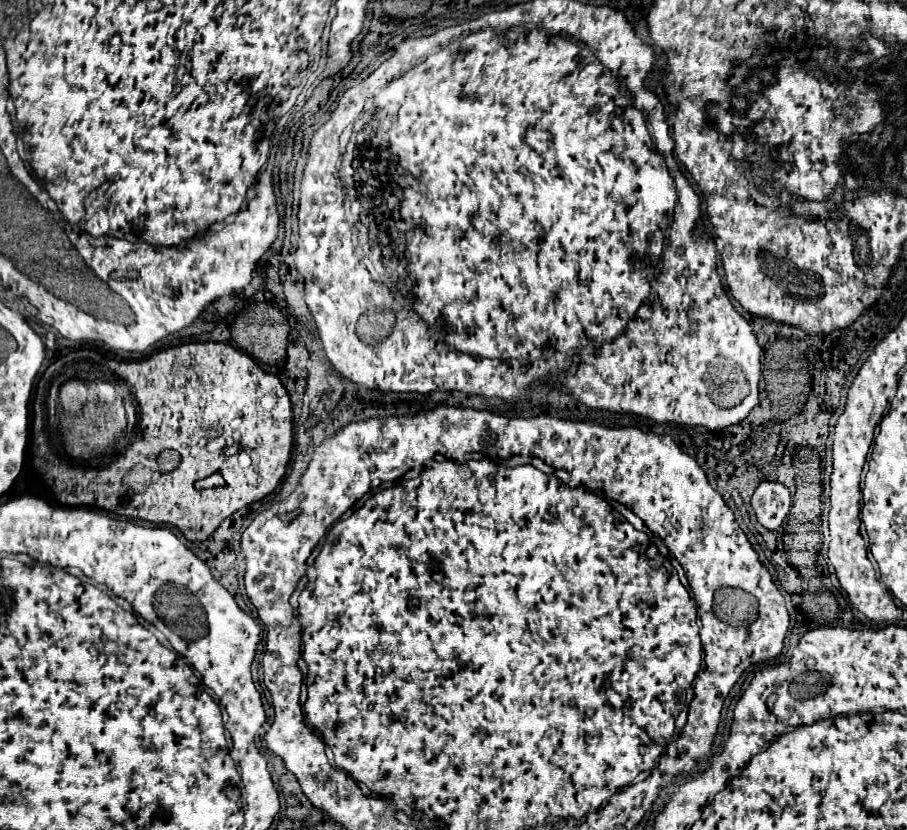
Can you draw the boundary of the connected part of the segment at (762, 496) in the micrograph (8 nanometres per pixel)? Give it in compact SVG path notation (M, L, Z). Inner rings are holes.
M761 482L751 498L751 506L759 524L769 530L777 530L791 508L789 490L779 482Z

